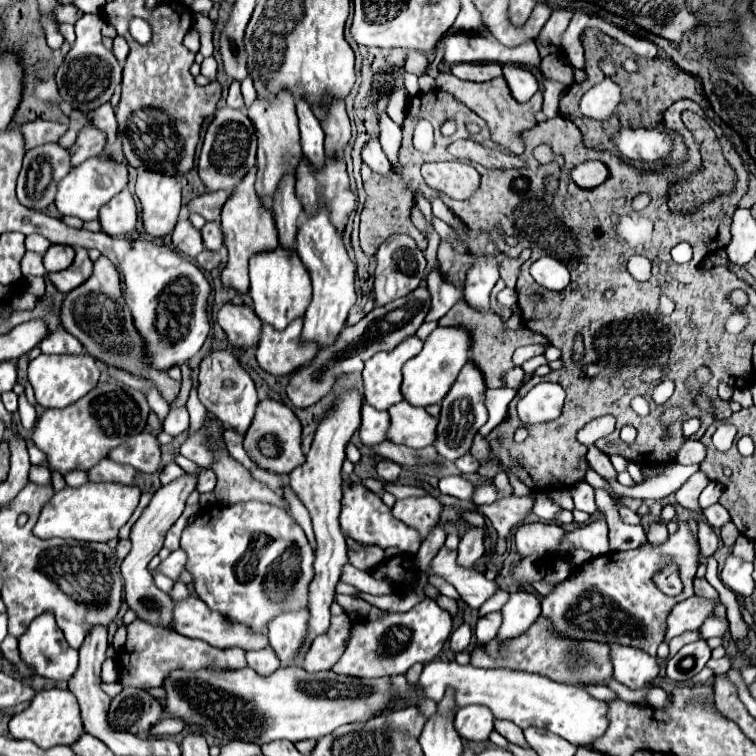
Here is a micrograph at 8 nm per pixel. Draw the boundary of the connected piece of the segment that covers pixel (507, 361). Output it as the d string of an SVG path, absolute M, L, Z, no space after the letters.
M458 302L456 306L452 306L448 310L448 314L438 320L438 324L440 326L454 326L456 324L456 326L464 326L464 328L470 330L470 334L472 334L472 350L470 350L472 354L470 354L470 358L484 372L488 388L504 386L502 380L500 380L500 376L502 376L502 372L514 368L514 364L512 364L512 352L518 346L524 346L524 344L544 344L544 346L548 346L550 344L546 340L546 336L542 336L538 332L532 332L526 326L522 326L518 330L504 330L504 324L500 322L498 316L494 316L494 314L476 314L476 310L470 310L470 306L466 306L464 302Z

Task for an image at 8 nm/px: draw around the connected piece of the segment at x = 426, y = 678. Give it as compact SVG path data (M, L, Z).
M434 660L424 666L420 676L420 686L426 696L434 702L440 702L446 688L456 690L458 706L482 704L492 710L492 714L500 720L512 720L522 730L536 726L550 730L574 746L592 746L596 738L600 738L608 730L608 704L590 696L584 688L564 686L560 682L552 682L540 674L516 672L516 670L486 670L474 668L472 664L460 666L458 662L442 662Z

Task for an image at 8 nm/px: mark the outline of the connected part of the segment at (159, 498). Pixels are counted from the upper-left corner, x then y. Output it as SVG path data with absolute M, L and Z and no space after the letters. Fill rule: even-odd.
M184 474L182 478L176 478L174 482L162 486L154 498L150 500L150 504L146 506L146 510L142 512L142 516L138 518L138 522L132 526L130 532L130 540L132 540L132 550L130 554L124 558L122 562L122 578L124 578L124 598L130 606L130 610L136 612L136 616L144 622L150 622L154 626L164 626L168 630L172 628L172 610L174 610L174 602L172 598L162 592L160 588L156 588L152 574L146 570L148 562L160 552L162 542L164 542L164 534L170 530L170 526L180 518L186 498L192 494L192 490L196 490L198 484L198 476L194 474Z

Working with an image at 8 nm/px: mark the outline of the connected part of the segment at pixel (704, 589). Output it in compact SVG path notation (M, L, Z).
M695 578L695 594L703 598L718 598L716 588L706 578Z

